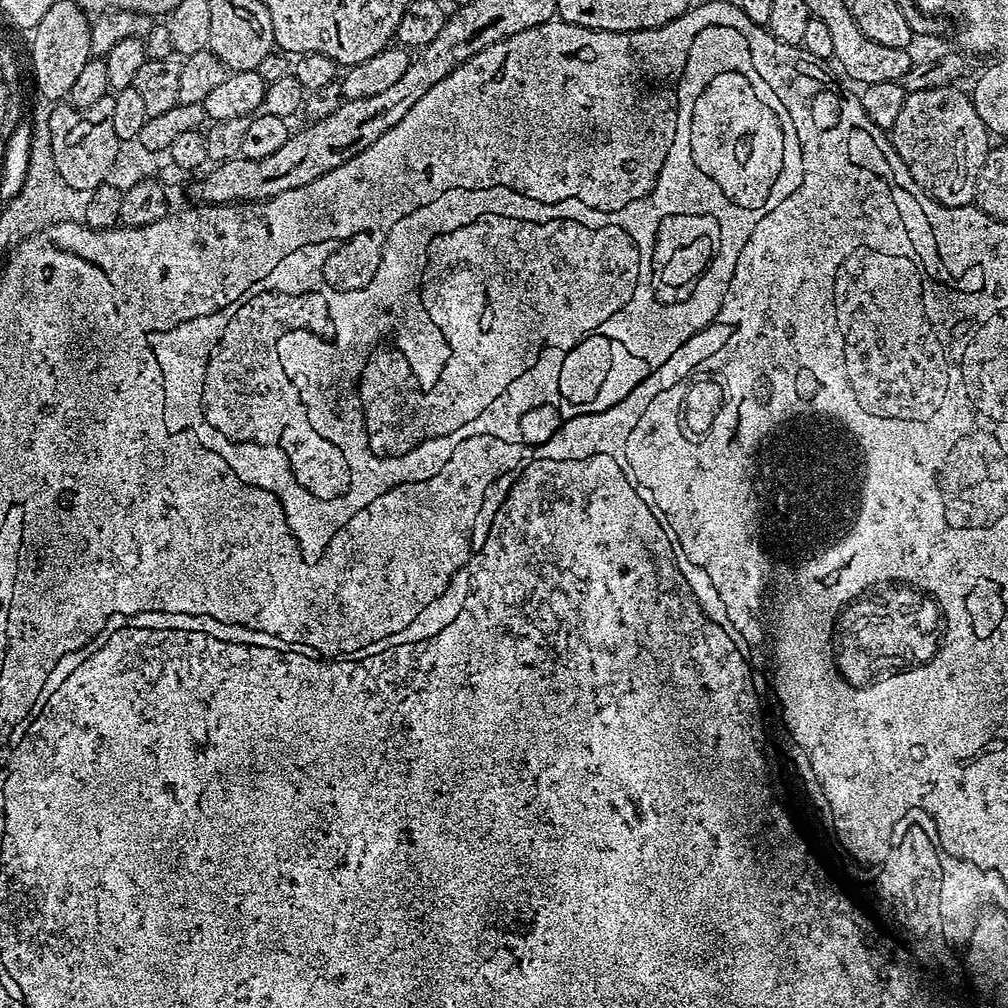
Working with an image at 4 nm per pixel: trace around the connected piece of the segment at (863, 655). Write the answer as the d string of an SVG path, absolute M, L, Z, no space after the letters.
M891 592L882 599L874 599L864 604L857 605L848 612L847 616L838 617L838 635L834 644L837 652L834 656L835 667L840 669L841 677L847 680L864 680L870 676L870 672L880 664L876 660L882 660L890 654L904 654L912 652L918 658L925 658L938 643L935 631L935 608L931 602L926 602L921 595L912 592Z

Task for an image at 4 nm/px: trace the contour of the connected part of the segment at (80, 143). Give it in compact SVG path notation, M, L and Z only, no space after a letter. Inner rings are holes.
M104 95L90 106L75 107L64 102L61 109L52 116L52 136L55 145L55 154L60 172L64 173L65 180L75 184L77 188L98 187L105 183L117 155L120 140L114 134L114 102L111 95Z

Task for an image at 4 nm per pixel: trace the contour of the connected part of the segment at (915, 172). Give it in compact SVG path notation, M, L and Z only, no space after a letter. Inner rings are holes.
M943 86L907 93L898 122L890 129L894 150L906 170L910 170L910 178L948 208L966 208L975 201L978 170L982 170L990 147L990 133L974 108L971 95L958 89Z

